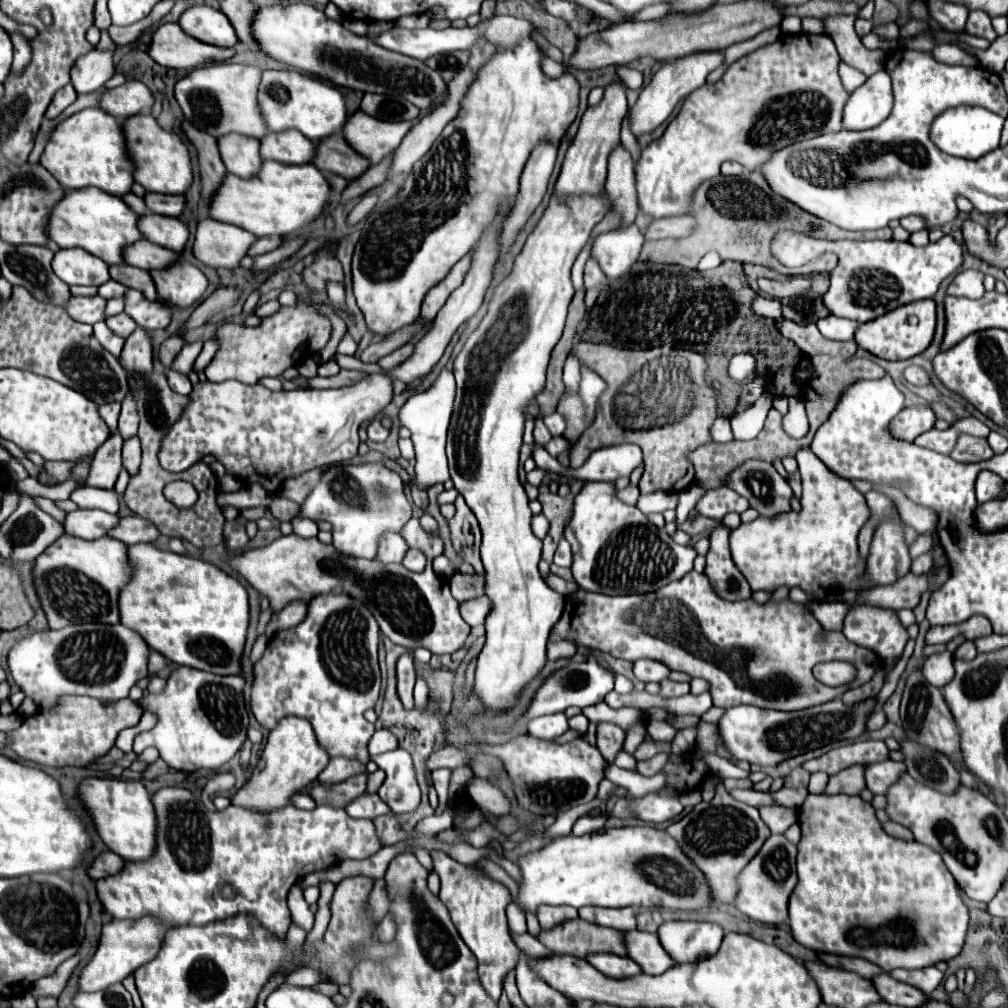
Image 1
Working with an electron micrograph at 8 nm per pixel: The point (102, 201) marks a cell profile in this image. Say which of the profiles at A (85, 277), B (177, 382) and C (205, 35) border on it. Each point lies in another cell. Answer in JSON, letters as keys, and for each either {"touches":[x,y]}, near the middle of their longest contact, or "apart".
{"A":{"touches":[87,252]},"B":"apart","C":"apart"}

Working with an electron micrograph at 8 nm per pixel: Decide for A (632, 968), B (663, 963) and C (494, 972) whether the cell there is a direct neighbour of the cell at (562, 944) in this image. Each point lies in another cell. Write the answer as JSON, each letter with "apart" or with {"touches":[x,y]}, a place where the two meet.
{"A":{"touches":[605,952]},"B":{"touches":[625,944]},"C":"apart"}

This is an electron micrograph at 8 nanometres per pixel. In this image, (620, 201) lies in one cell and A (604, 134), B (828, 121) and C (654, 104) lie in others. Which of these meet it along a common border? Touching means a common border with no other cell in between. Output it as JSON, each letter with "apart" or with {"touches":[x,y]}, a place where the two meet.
{"A":{"touches":[606,164]},"B":{"touches":[635,186]},"C":"apart"}

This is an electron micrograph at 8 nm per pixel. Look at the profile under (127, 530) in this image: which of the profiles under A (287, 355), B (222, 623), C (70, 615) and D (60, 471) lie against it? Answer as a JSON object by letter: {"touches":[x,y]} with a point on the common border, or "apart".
{"A":"apart","B":{"touches":[141,542]},"C":{"touches":[117,538]},"D":"apart"}

